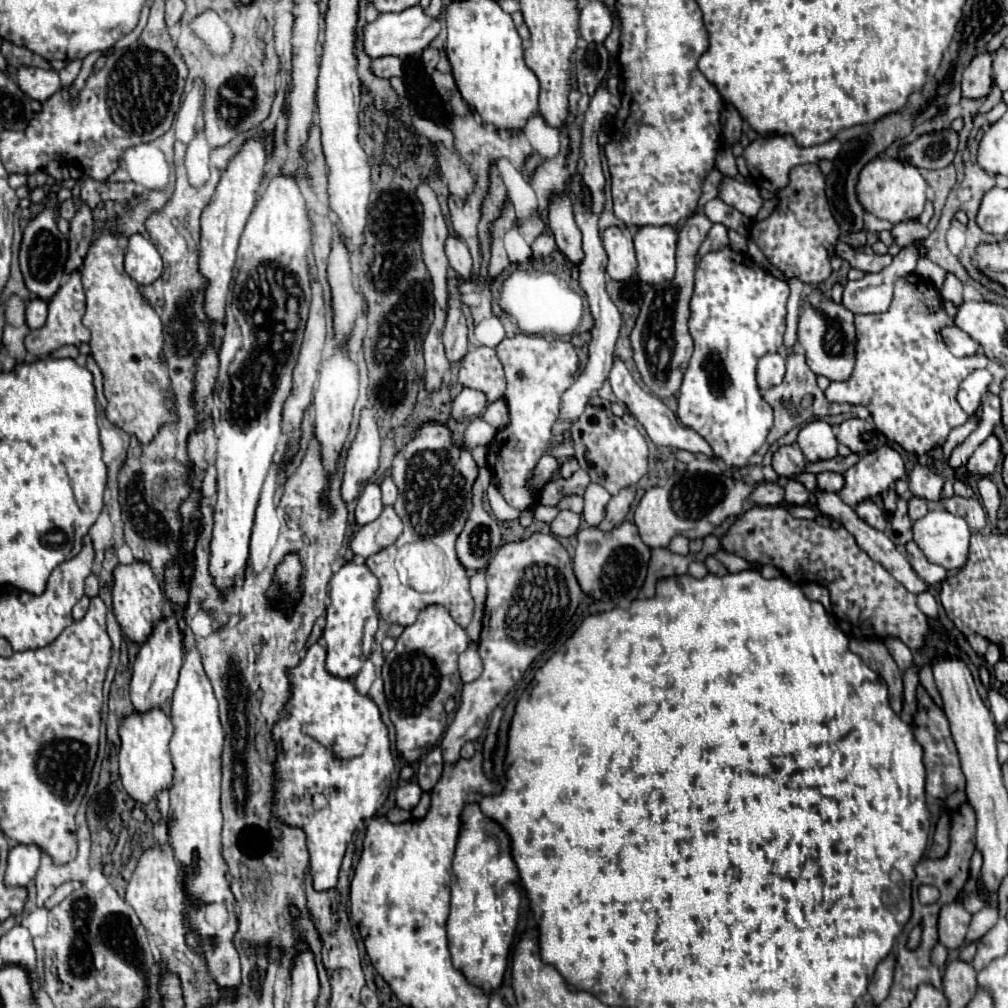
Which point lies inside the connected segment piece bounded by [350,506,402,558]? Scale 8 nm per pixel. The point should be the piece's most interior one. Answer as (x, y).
(371, 538)

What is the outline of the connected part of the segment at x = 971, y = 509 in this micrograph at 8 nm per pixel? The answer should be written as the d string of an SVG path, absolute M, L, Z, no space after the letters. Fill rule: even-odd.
M952 496L952 498L940 498L938 504L944 506L948 512L964 518L972 532L980 532L986 526L986 512L980 506L980 502L974 498Z

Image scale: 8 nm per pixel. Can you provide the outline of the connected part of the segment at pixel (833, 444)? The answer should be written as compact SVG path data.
M812 420L798 432L798 446L808 462L834 458L838 452L838 440L834 430L824 420Z

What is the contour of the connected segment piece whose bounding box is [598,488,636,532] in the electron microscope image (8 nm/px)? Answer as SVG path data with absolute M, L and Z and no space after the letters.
M624 488L616 496L612 496L612 500L608 502L608 508L606 508L606 518L602 520L602 524L598 528L604 532L610 532L618 524L622 524L634 502L634 496L636 496L634 488Z

